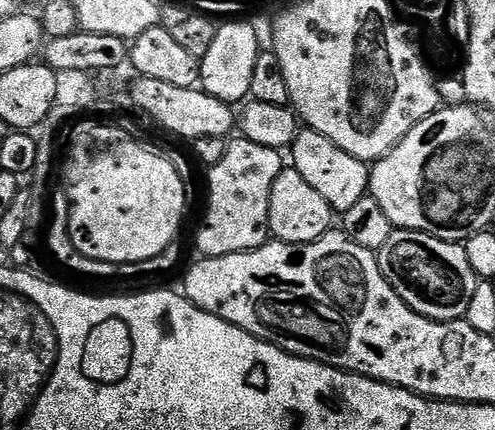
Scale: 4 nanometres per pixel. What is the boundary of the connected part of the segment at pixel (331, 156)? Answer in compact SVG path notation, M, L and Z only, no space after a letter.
M305 127L300 130L293 138L290 153L291 167L296 168L298 174L302 174L302 178L306 178L306 182L310 182L310 186L314 186L314 190L318 190L322 198L326 198L326 202L330 202L333 213L342 214L350 210L350 206L355 206L358 198L369 195L369 165L346 154L346 150L334 146L330 138L318 134L314 129Z

